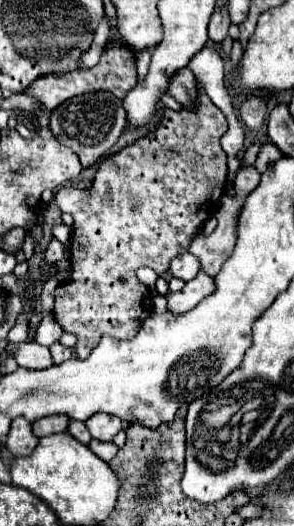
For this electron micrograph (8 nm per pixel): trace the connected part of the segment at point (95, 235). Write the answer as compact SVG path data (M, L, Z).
M200 89L200 103L196 111L166 109L156 131L102 161L94 185L88 191L76 191L72 186L64 186L56 193L56 205L60 211L68 211L74 217L74 225L70 241L72 275L54 291L54 319L64 331L78 337L78 359L86 359L102 335L132 339L144 319L152 313L152 295L148 287L138 281L136 269L146 265L154 271L168 271L170 261L188 251L194 235L206 219L210 219L214 211L214 195L218 209L218 199L222 197L228 181L226 153L220 147L220 139L226 131L228 123L224 113L212 105L204 89Z

